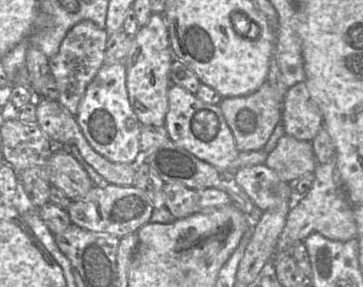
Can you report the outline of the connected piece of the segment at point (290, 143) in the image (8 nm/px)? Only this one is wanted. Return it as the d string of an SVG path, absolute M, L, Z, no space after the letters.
M284 135L268 154L265 165L287 183L294 184L307 174L315 174L318 162L312 143Z

